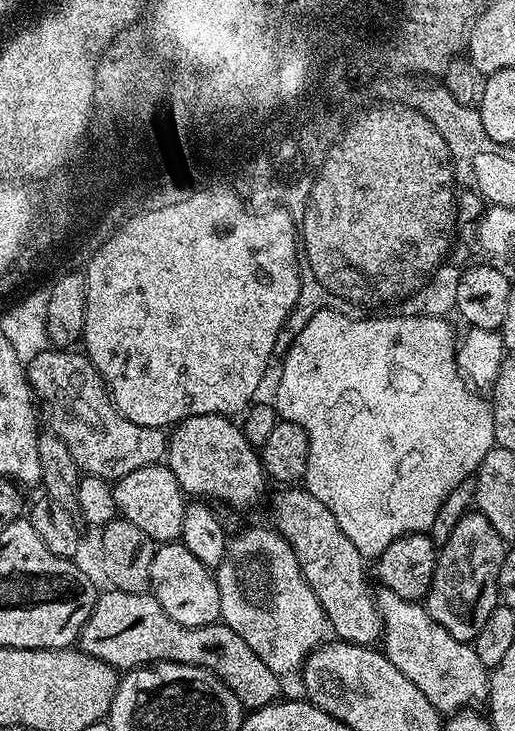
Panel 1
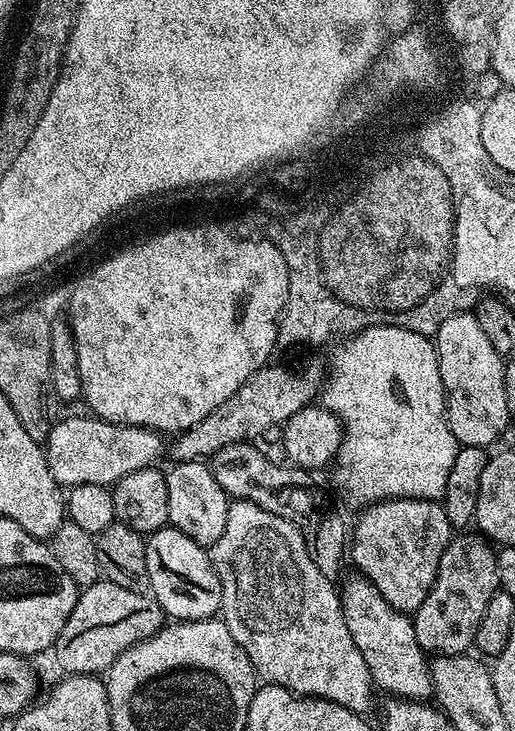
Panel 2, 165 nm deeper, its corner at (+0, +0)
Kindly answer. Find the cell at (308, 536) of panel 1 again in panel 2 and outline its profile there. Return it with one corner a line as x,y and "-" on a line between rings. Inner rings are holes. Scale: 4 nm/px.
352,574
348,581
343,581
340,593
340,609
346,618
346,630
350,630
350,638
354,638
354,646
358,646
358,654
366,662
372,675
372,683
392,698
402,700
427,701
433,695
432,669
429,657
418,642
418,634
412,625
412,616
400,612
365,576

